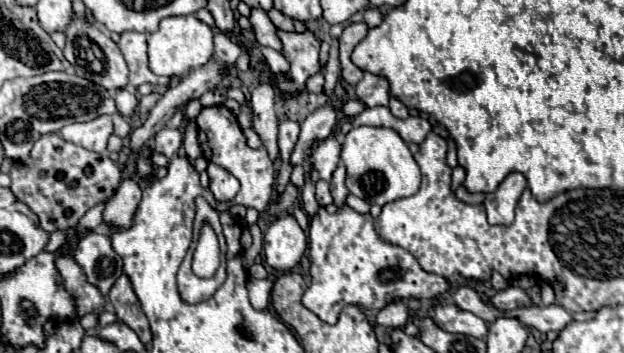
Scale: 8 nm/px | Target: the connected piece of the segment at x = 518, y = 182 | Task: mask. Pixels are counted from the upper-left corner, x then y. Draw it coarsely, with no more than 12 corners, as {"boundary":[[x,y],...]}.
{"boundary":[[512,172],[486,194],[488,222],[508,226],[526,178]]}

